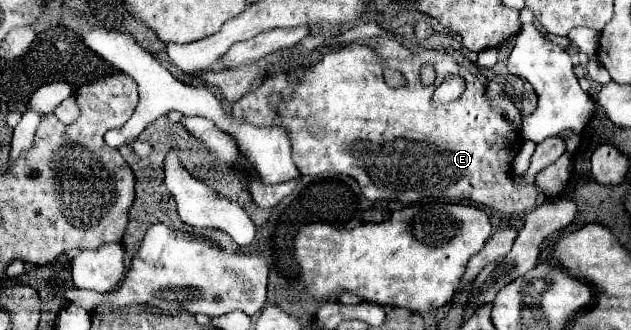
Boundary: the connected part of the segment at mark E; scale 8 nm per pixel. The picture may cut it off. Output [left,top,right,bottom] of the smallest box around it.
[231,44,535,214]

